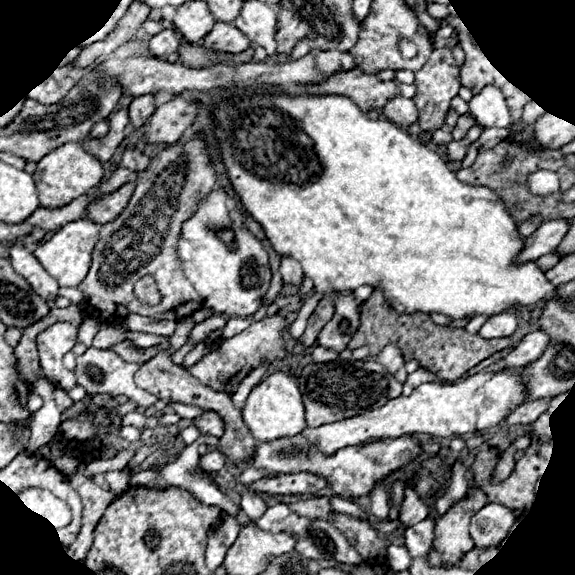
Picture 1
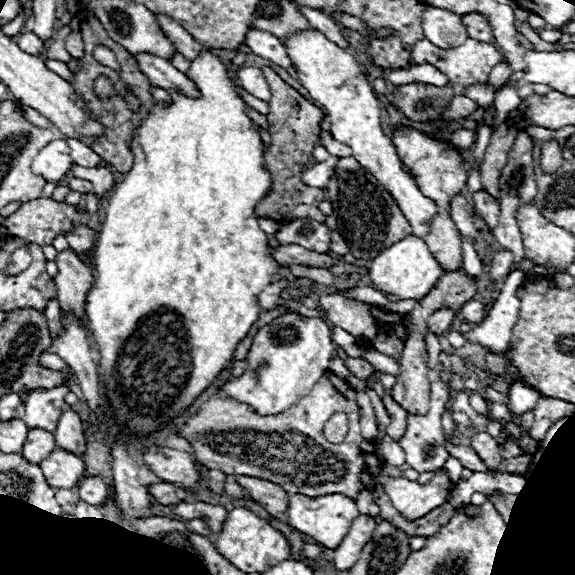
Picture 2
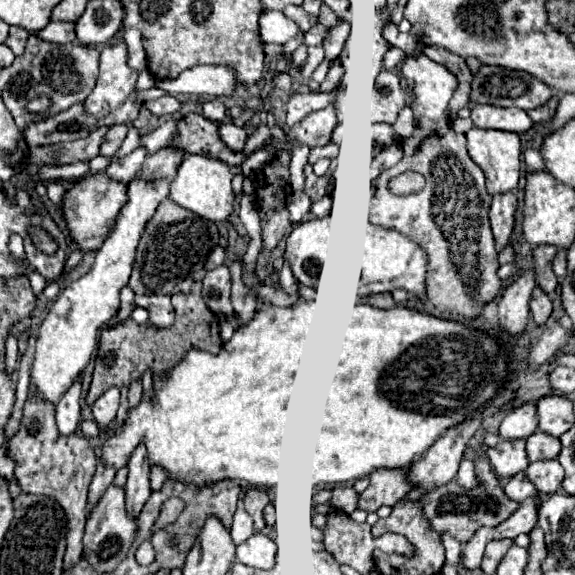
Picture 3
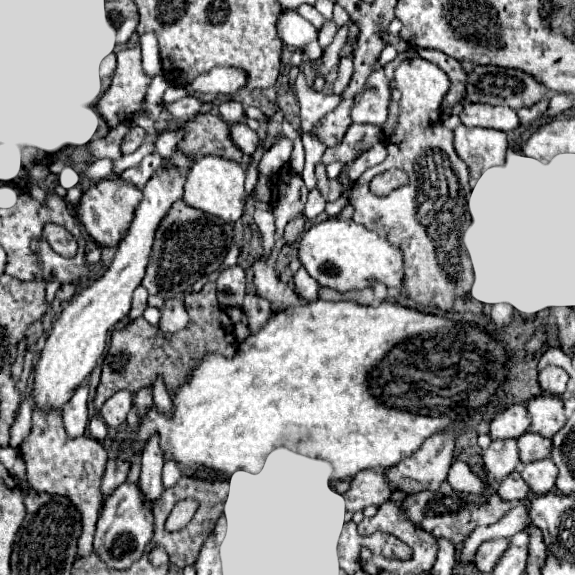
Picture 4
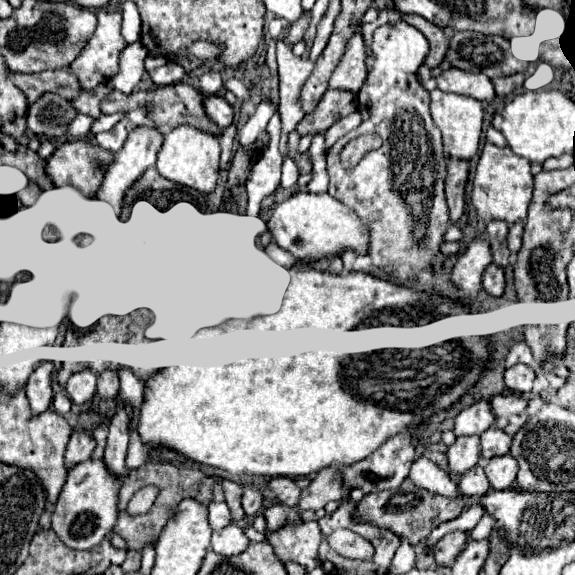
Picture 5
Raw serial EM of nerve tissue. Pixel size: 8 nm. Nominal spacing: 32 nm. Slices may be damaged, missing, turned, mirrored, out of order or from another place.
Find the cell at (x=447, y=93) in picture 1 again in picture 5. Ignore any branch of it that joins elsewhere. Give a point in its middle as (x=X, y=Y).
(x=300, y=542)

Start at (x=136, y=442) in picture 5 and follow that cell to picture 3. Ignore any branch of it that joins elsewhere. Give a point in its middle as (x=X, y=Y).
(x=158, y=476)

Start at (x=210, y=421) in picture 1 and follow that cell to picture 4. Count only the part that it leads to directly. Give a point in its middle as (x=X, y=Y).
(x=247, y=140)

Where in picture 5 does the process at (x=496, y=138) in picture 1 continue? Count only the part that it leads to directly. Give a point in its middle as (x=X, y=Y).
(x=220, y=516)

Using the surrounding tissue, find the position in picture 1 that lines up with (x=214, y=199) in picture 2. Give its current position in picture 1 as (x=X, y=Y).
(x=403, y=250)

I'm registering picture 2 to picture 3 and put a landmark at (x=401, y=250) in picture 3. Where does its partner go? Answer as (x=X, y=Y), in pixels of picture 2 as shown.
(x=282, y=389)

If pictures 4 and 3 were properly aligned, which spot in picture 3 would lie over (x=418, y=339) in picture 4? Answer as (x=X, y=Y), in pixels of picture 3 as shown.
(x=434, y=340)

